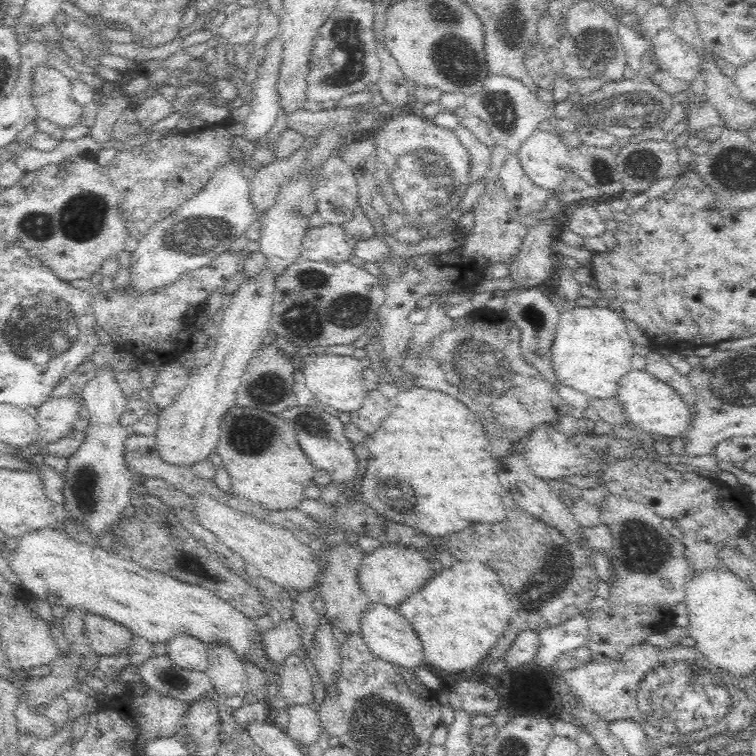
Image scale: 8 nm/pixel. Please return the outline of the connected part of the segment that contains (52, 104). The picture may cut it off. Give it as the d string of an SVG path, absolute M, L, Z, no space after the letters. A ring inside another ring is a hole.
M53 65L35 68L31 97L37 108L38 117L51 125L67 129L84 125L83 106L72 98L70 78Z

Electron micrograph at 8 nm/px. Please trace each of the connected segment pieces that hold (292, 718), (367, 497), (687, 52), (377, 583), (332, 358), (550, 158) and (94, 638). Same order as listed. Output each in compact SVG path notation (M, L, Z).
M292 705L281 720L285 733L306 749L318 742L323 732L321 718L310 705Z
M412 387L404 389L399 394L389 400L391 410L389 416L385 418L384 422L380 424L380 428L374 432L374 436L368 436L368 450L370 450L370 462L368 468L361 480L360 490L362 494L360 499L368 506L377 510L389 521L394 521L398 524L408 526L415 532L430 536L444 536L450 532L458 532L464 530L466 526L472 526L474 522L496 522L504 517L504 505L502 504L502 486L496 478L496 464L494 458L490 454L490 444L488 444L488 437L484 434L483 425L476 419L476 416L466 408L462 402L454 400L452 396L444 392L432 391L421 387Z
M670 28L660 30L654 36L652 45L659 69L668 70L670 76L684 82L690 82L698 76L699 55L690 46L684 44L684 41Z
M385 544L363 556L357 572L358 585L372 603L398 608L398 604L418 592L432 578L434 571L428 563L429 560L414 549Z
M317 354L307 357L303 376L306 378L306 389L316 397L318 404L331 406L340 412L352 413L359 410L368 394L362 370L366 362L353 356Z
M534 131L517 152L528 178L550 192L561 185L569 173L570 151L554 134Z
M81 613L81 617L93 653L98 656L131 653L133 634L124 625L92 613Z

